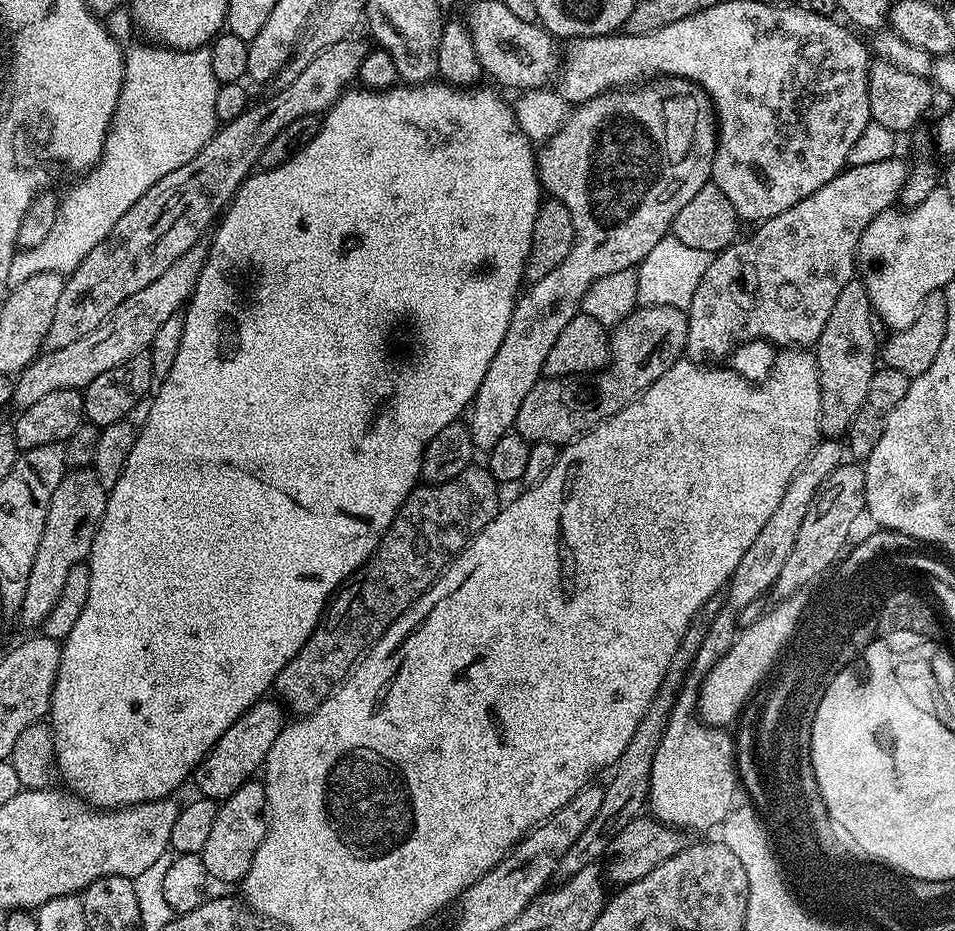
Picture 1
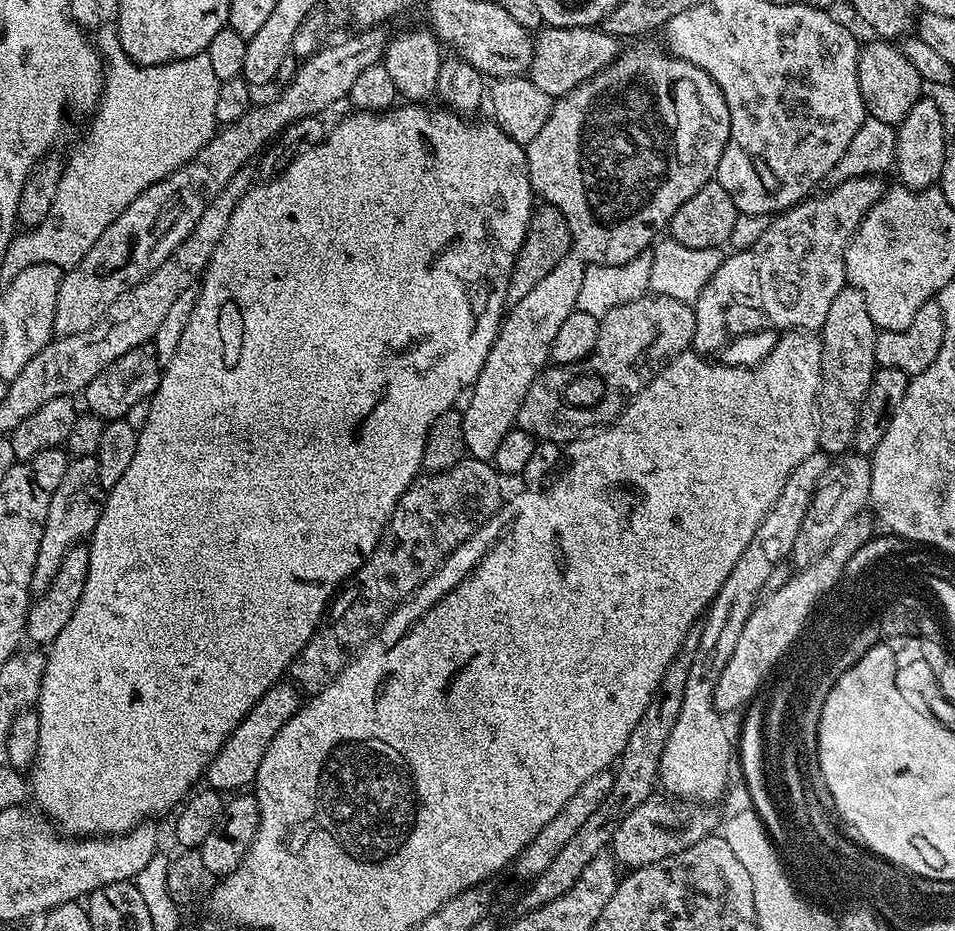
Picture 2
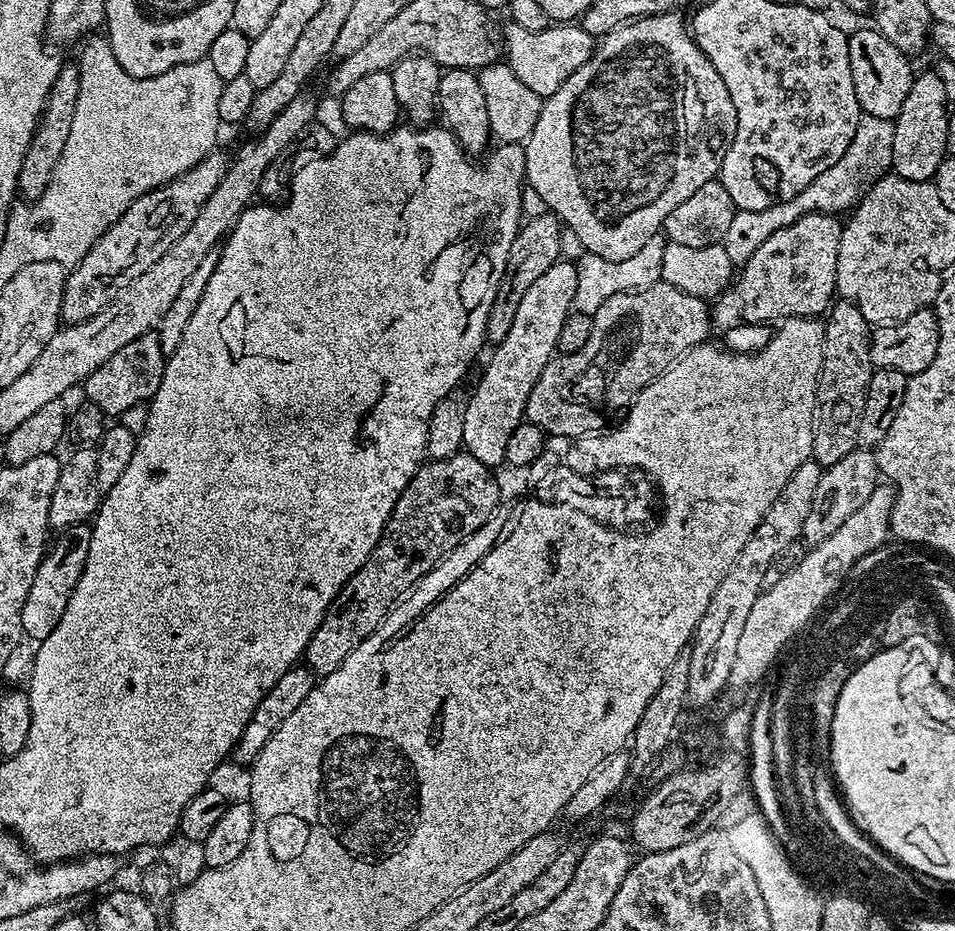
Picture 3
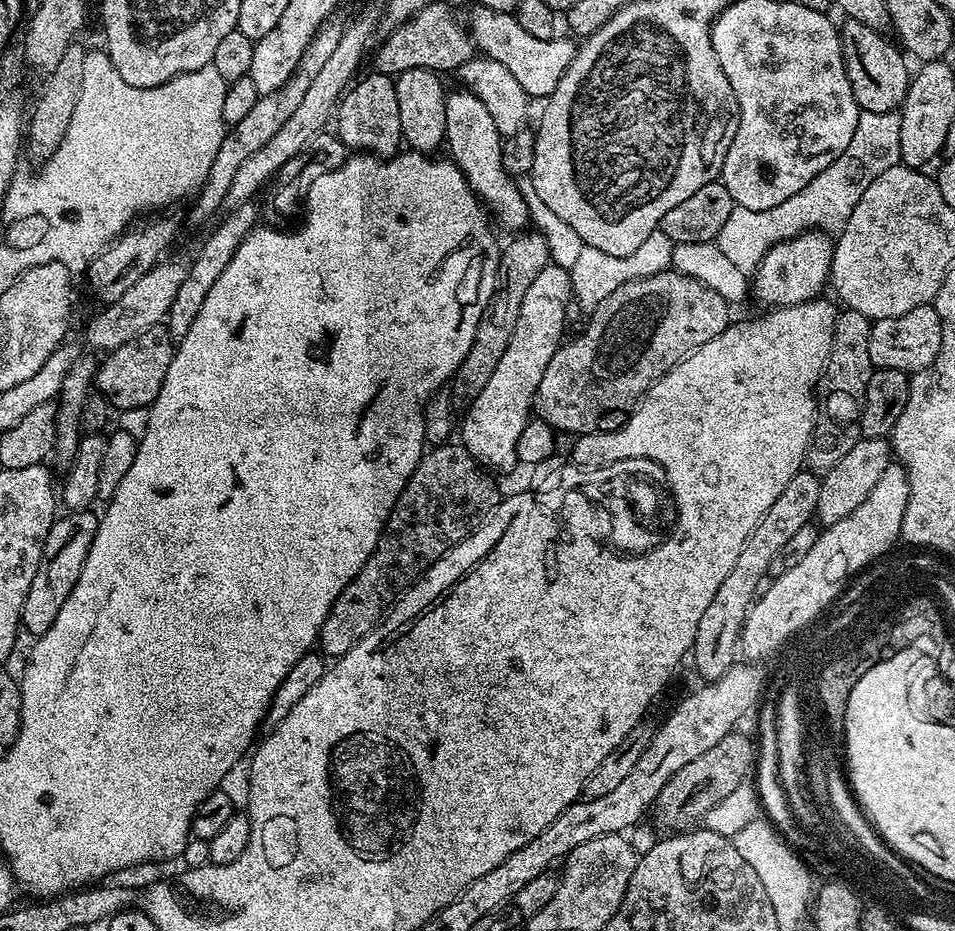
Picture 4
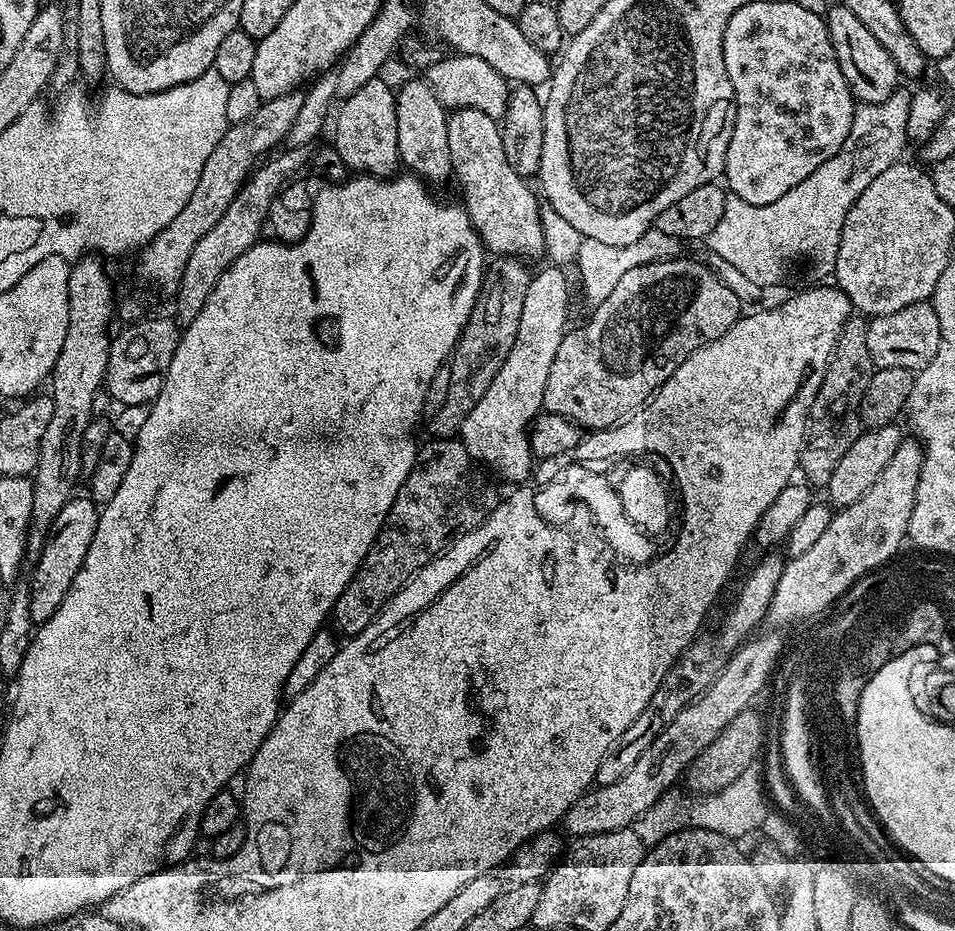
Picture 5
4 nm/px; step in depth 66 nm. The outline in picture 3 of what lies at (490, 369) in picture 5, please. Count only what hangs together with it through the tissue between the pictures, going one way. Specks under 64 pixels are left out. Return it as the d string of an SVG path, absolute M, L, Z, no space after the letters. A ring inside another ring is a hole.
M546 211L540 217L530 217L521 223L520 233L514 238L514 242L510 246L510 254L506 258L506 270L502 274L498 294L494 294L494 306L490 306L490 318L486 318L486 340L489 345L500 344L502 338L506 338L506 334L510 334L510 326L514 323L514 314L518 310L518 302L522 302L526 290L530 290L530 286L534 286L535 280L542 278L542 274L546 274L546 270L553 268L557 261L561 259L561 231L560 217L554 212Z

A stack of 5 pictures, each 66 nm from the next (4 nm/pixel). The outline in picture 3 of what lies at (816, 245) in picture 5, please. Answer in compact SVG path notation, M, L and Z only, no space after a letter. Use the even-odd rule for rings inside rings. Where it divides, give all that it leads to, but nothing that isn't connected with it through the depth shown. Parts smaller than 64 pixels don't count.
M861 115L858 122L858 130L854 130L854 138L850 146L846 146L846 154L830 166L830 170L822 170L802 194L790 198L790 202L782 202L778 206L770 206L766 210L750 210L742 212L737 210L734 214L734 222L730 222L730 230L726 230L722 241L726 254L730 254L730 262L734 266L743 266L778 230L790 226L798 218L802 218L811 212L831 212L833 214L847 213L856 207L860 197L865 191L877 184L883 176L889 175L892 166L892 155L894 154L894 123L886 118L874 118L873 116Z

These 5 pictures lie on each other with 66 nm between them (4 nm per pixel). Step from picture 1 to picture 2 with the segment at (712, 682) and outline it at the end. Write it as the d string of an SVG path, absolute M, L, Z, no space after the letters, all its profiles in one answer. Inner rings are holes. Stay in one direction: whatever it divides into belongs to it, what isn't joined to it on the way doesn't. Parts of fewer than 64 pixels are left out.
M865 518L850 521L837 531L837 540L825 553L808 568L799 569L777 592L767 593L753 608L750 618L746 618L746 626L742 626L742 635L734 645L734 654L730 654L730 662L726 662L726 670L722 670L722 678L718 678L718 686L714 686L713 702L721 714L729 714L735 708L743 709L761 690L760 683L768 676L772 666L779 665L783 651L790 648L800 636L817 604L832 591L840 581L855 552L868 540L872 539L874 529Z

